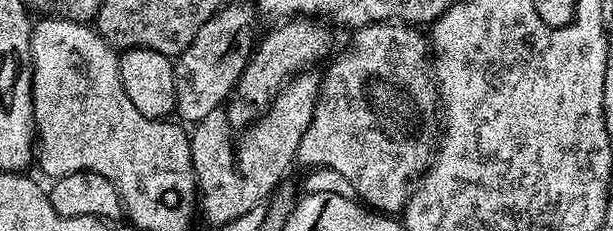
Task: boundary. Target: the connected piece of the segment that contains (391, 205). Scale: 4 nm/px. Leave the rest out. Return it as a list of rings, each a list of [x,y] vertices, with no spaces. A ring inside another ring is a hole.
[[[395,19],[357,27],[344,53],[329,66],[328,73],[323,73],[320,89],[324,96],[319,93],[316,96],[320,112],[313,112],[296,151],[299,163],[337,172],[369,209],[384,214],[404,212],[414,192],[416,172],[424,168],[428,144],[432,144],[432,124],[428,124],[428,116],[424,116],[424,112],[432,112],[432,88],[428,88],[428,80],[424,80],[424,47],[430,40],[419,31],[423,32],[411,23]]]

